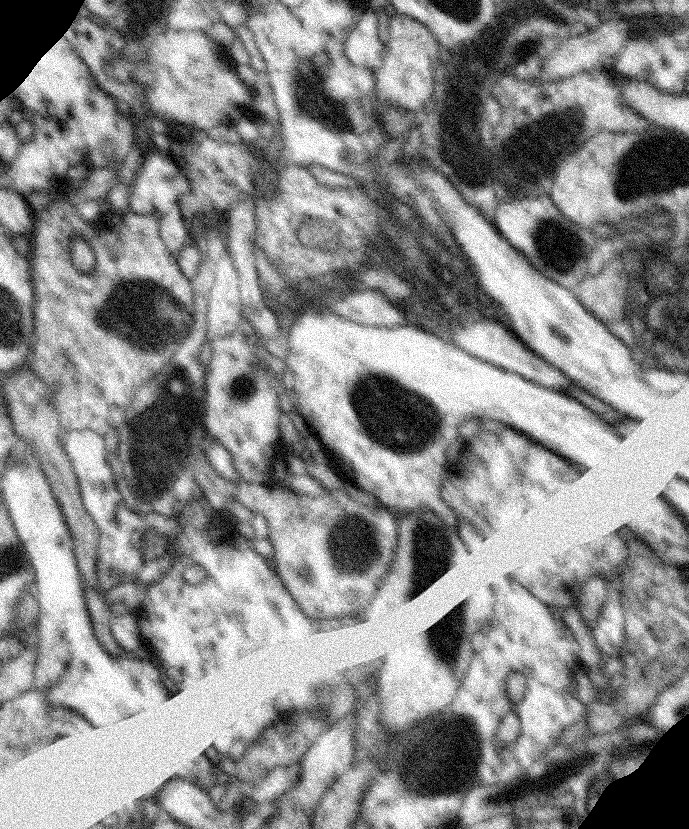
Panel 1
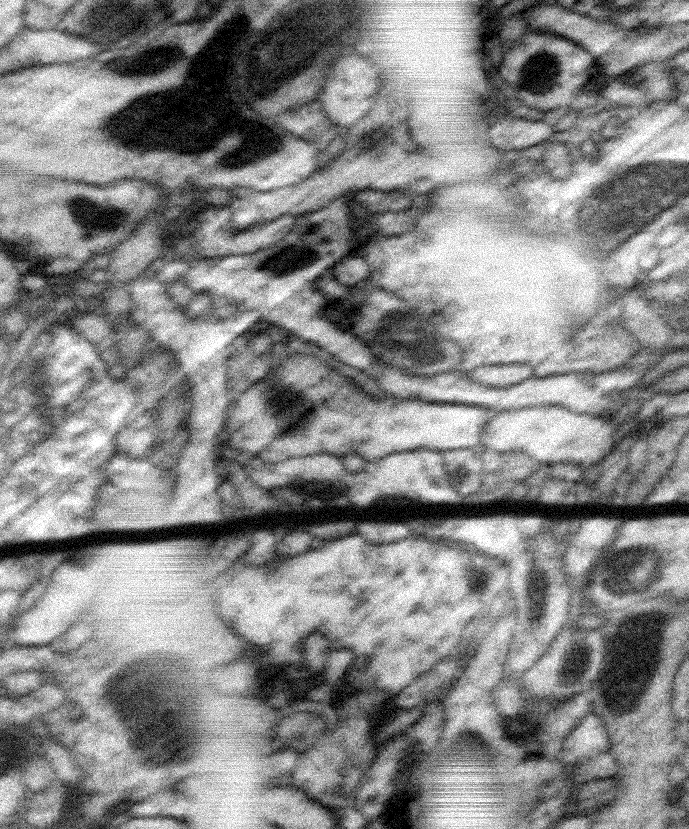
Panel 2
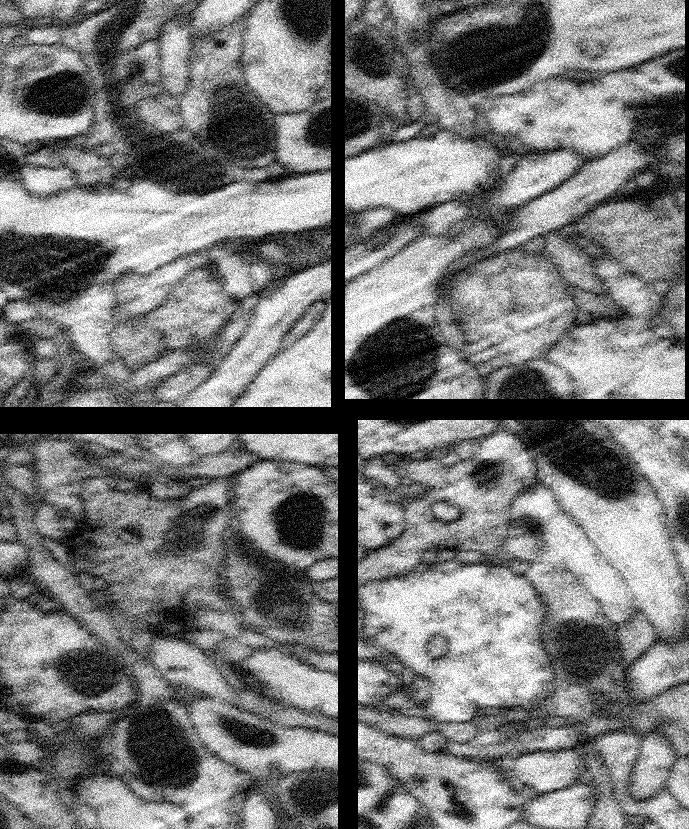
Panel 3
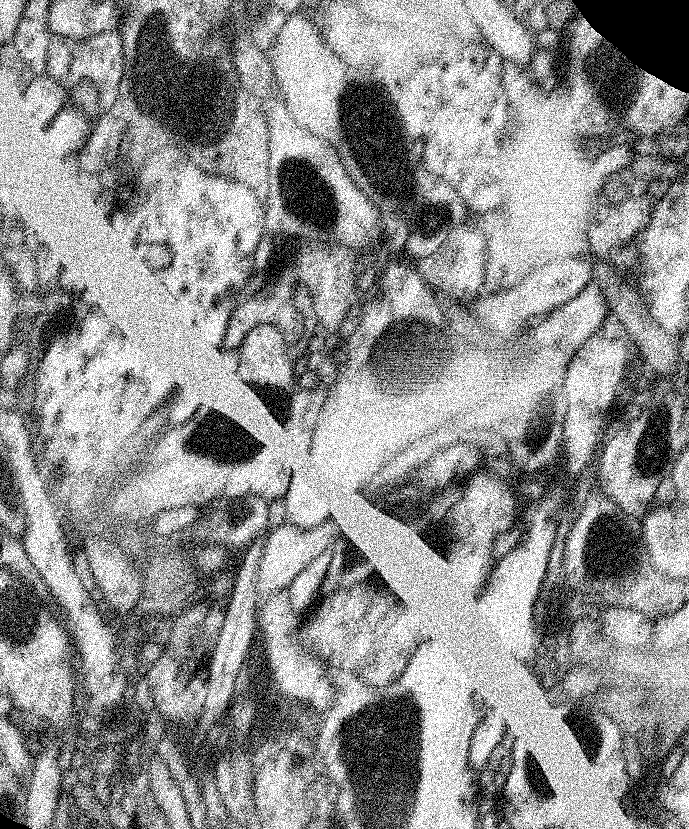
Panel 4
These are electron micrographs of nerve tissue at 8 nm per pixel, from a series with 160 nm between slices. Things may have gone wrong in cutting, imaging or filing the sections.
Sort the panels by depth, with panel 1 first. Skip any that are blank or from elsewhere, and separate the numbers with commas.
1, 3, 4, 2

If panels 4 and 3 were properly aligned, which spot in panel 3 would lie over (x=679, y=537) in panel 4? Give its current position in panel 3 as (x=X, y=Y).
(x=269, y=74)

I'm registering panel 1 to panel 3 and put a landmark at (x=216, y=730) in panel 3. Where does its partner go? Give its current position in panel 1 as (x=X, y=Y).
(x=23, y=460)

